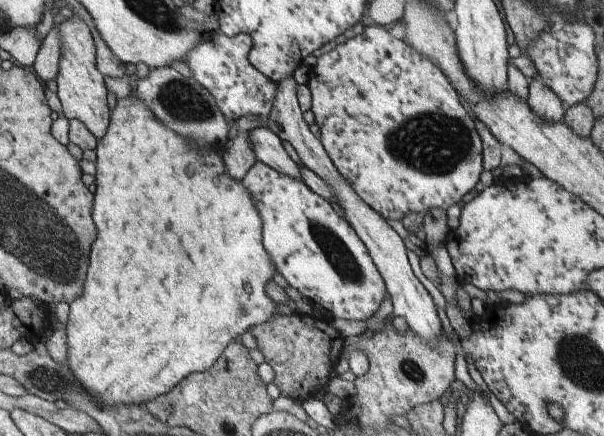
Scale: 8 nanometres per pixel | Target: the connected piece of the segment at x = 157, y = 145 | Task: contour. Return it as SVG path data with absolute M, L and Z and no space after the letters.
M136 97L118 99L111 113L105 135L97 141L96 149L96 192L94 195L92 218L96 225L96 240L89 252L87 275L80 293L70 305L66 322L67 360L66 363L76 381L90 395L100 400L100 405L119 407L120 405L146 406L165 392L170 392L182 379L193 372L204 372L212 368L224 349L235 336L246 332L251 326L266 322L272 315L280 313L277 304L267 295L267 282L272 279L275 264L263 245L262 221L251 194L240 181L235 181L225 169L221 149L192 149L188 138L163 127L148 107Z

